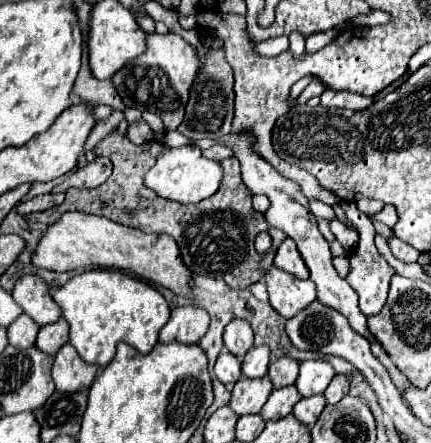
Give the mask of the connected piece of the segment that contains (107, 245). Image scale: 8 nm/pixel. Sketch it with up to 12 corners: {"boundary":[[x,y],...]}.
{"boundary":[[65,212],[31,264],[125,270],[191,296],[171,236]]}

